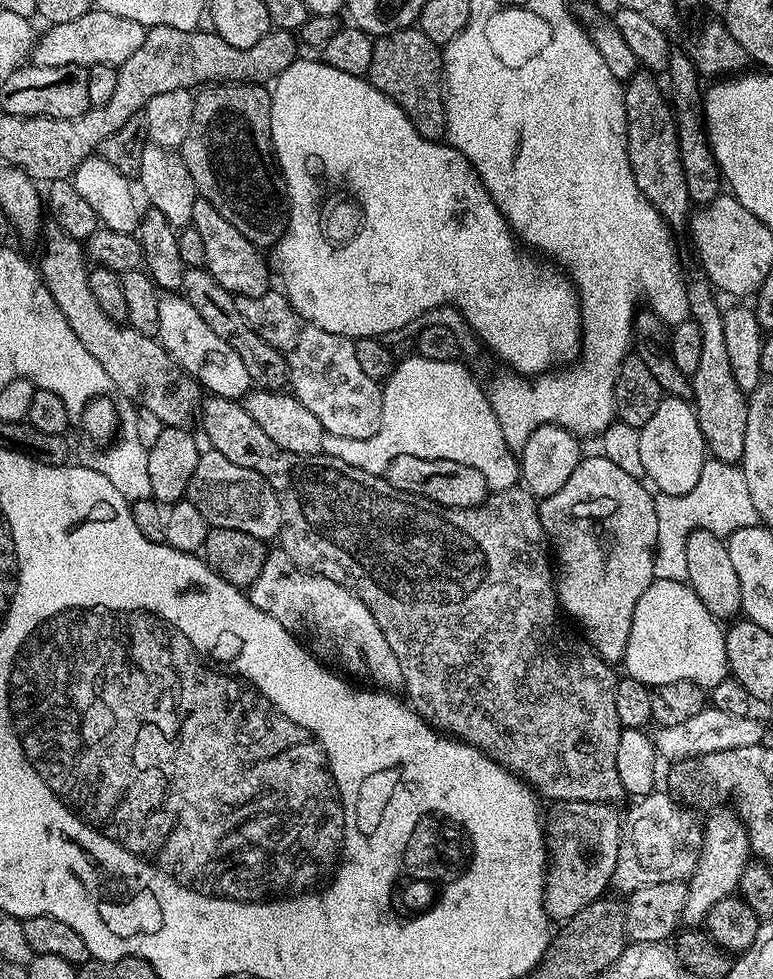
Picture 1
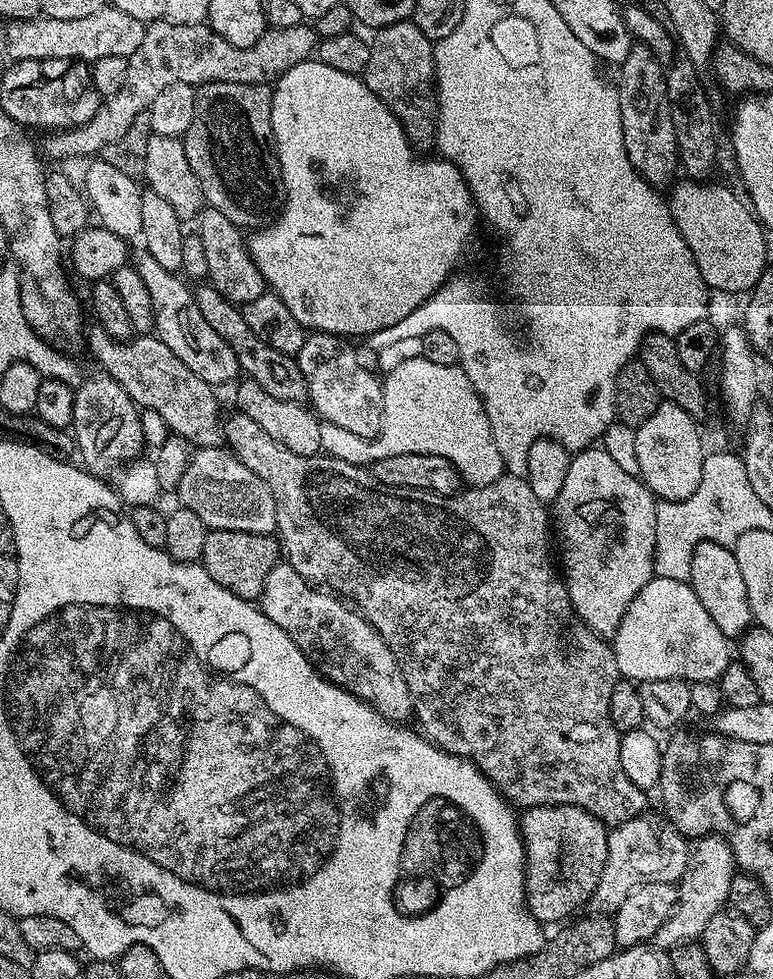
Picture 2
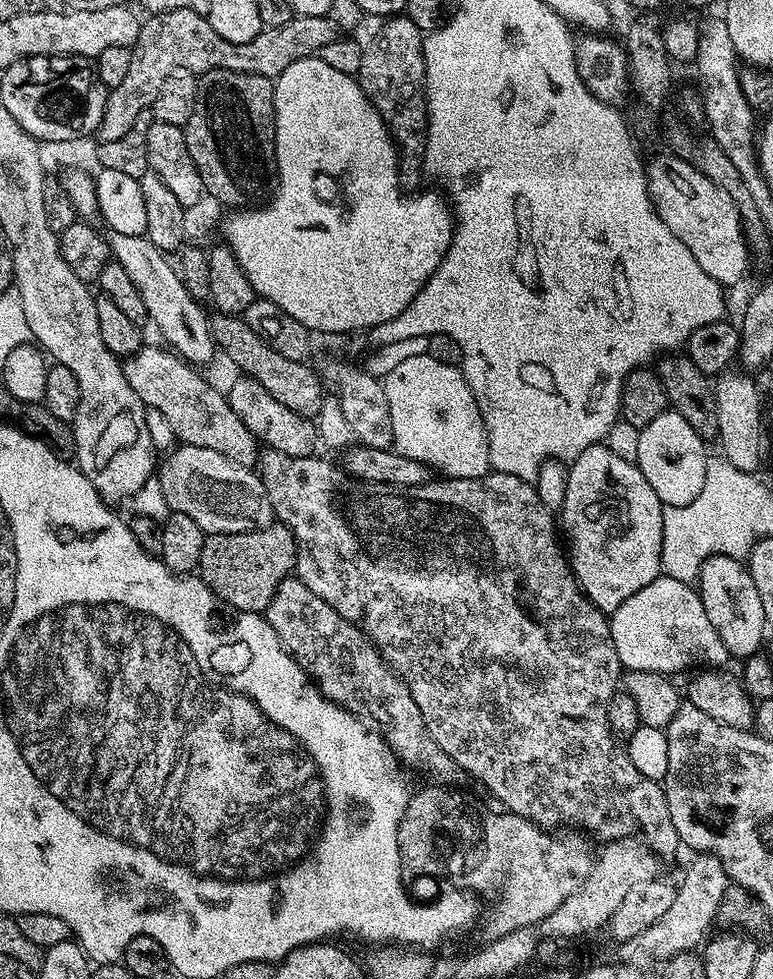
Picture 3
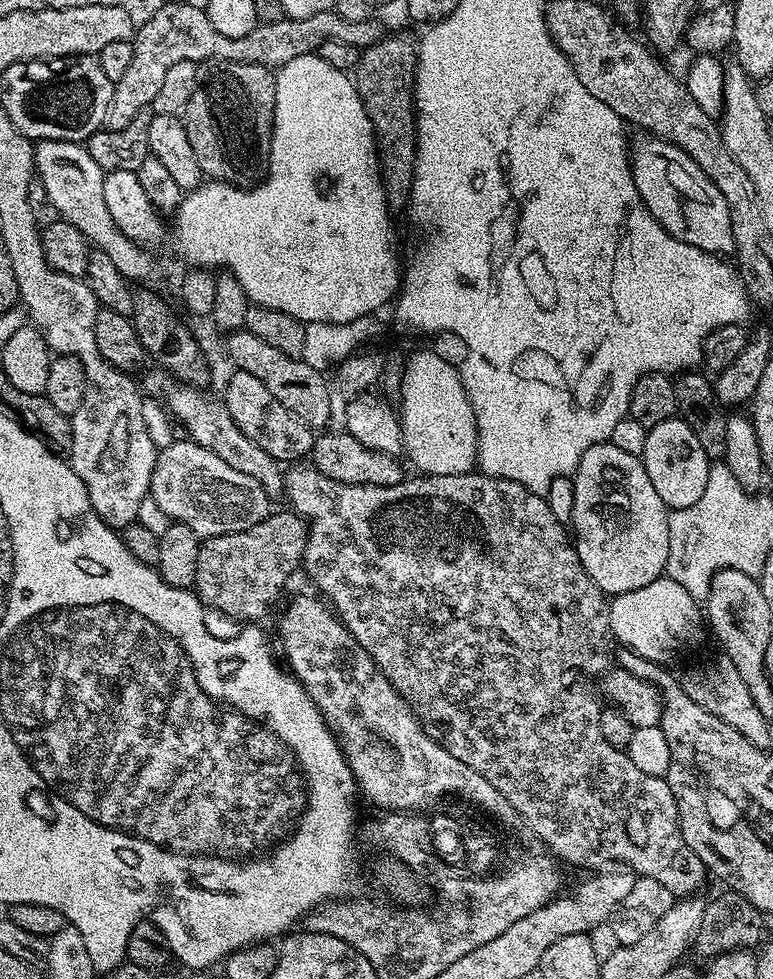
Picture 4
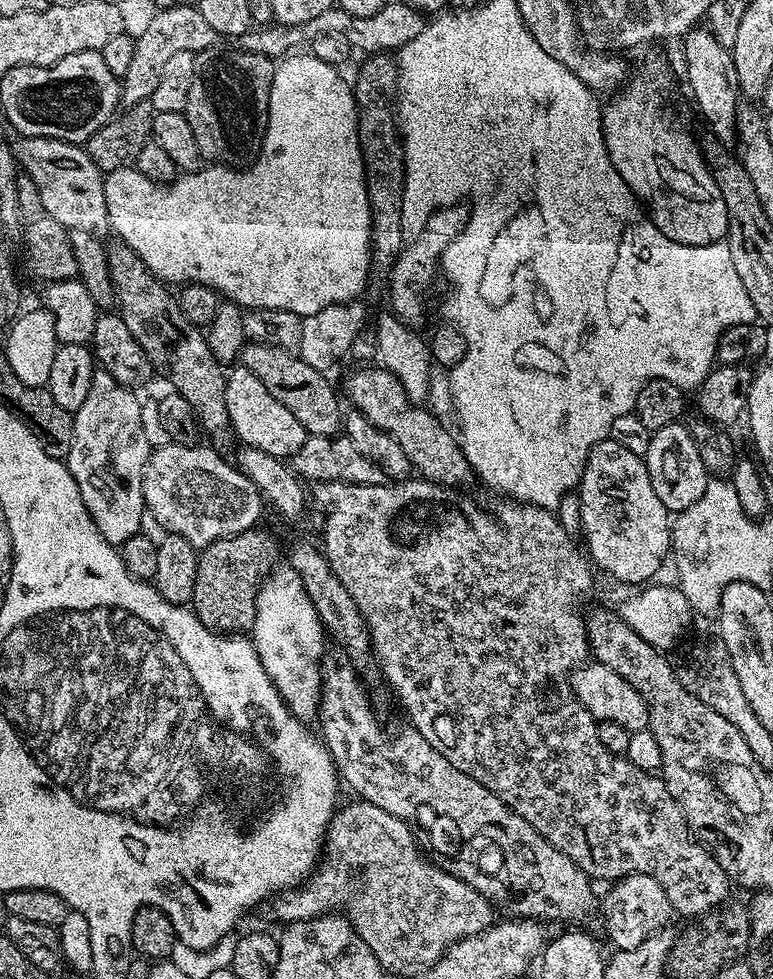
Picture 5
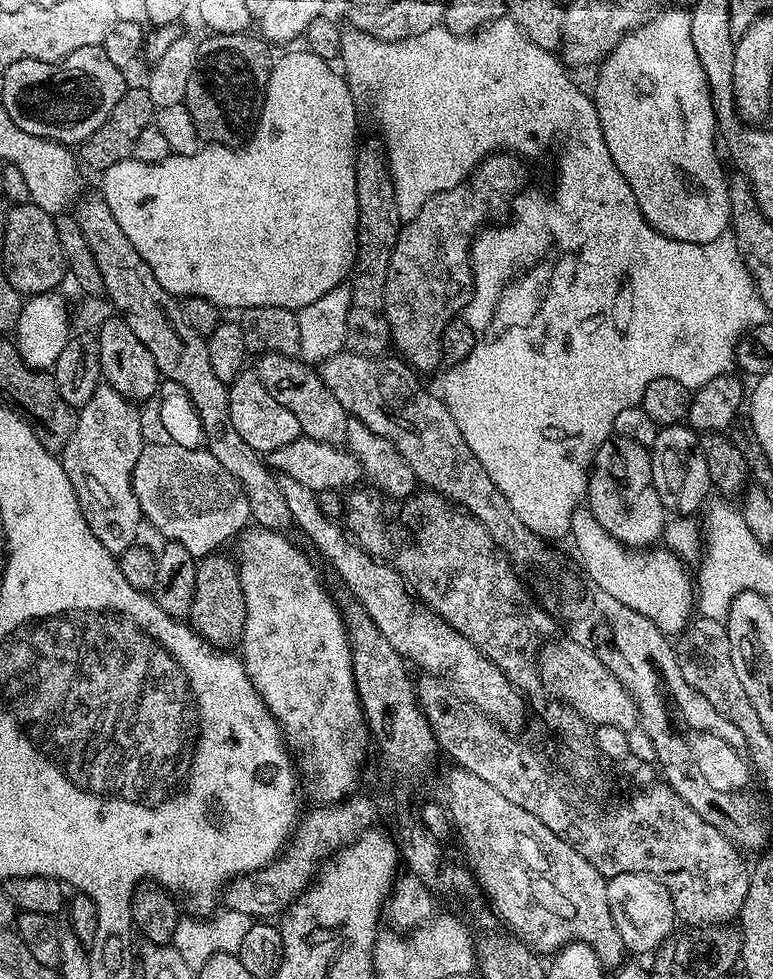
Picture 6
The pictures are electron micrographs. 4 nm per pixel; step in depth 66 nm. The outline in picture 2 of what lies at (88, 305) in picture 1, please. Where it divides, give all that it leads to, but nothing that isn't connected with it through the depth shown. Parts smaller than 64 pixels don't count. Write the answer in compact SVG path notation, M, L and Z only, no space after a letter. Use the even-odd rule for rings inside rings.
M99 326L89 327L86 340L87 336L88 348L97 362L104 367L101 369L106 375L114 378L118 386L122 386L122 390L126 390L126 394L130 394L130 398L141 409L149 408L158 413L162 422L166 422L171 435L181 436L196 448L214 448L221 443L222 415L220 416L220 404L216 401L217 389L198 378L198 374L194 374L194 370L190 370L190 366L186 366L186 362L182 362L178 354L174 354L174 350L170 350L170 346L166 346L166 342L162 342L159 336L136 334L130 340L112 340L110 334L106 334L106 330Z

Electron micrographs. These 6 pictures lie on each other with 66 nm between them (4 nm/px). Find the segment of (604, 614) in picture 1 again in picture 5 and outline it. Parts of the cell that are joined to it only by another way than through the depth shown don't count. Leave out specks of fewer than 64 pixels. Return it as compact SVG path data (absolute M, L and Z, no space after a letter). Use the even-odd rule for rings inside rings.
M611 438L598 442L588 455L578 495L580 532L591 563L624 584L640 586L651 581L664 559L669 559L673 521L654 490L654 482L650 482L645 457L618 446Z

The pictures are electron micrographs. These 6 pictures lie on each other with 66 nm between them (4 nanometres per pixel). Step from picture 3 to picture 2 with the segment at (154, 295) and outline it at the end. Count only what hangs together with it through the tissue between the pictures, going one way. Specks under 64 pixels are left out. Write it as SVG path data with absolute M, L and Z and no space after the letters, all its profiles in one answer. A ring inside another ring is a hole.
M137 252L137 256L136 253L134 256L134 267L142 276L142 282L146 282L150 299L154 302L155 335L162 342L166 342L166 346L170 346L170 350L174 350L174 354L178 354L178 358L186 362L186 366L190 366L190 370L194 370L194 374L198 374L198 378L202 378L207 384L231 385L241 375L240 364L234 358L234 350L230 350L230 346L222 342L222 338L218 338L206 318L202 318L202 310L198 310L193 289L188 289L189 285L177 273L166 270L154 258L150 258L148 252Z

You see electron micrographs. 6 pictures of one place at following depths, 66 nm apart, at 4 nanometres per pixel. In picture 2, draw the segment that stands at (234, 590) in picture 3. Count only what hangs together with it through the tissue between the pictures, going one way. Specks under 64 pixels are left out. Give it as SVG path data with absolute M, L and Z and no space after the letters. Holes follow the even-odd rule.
M209 529L200 563L210 578L224 589L230 590L238 598L259 601L262 586L270 570L282 556L279 539L272 534L250 534L249 531Z

